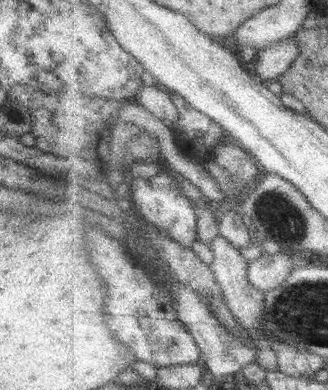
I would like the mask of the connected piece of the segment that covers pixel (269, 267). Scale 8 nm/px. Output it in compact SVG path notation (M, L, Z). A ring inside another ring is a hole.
M282 251L274 256L264 254L250 263L251 284L268 292L280 288L290 278L296 260L289 251Z

